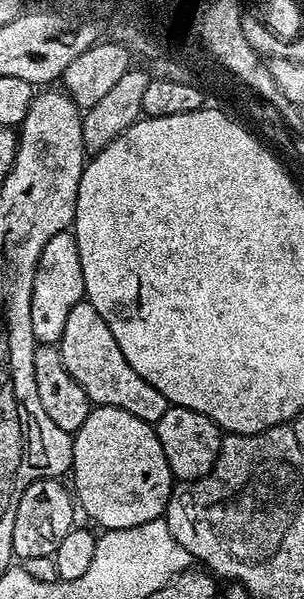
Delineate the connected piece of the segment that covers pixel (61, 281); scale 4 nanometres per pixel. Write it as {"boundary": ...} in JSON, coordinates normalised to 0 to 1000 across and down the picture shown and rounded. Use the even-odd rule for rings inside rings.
{"boundary":[[[230,384],[188,389],[188,396],[161,401],[161,409],[128,431],[122,456],[109,462],[109,503],[102,528],[109,529],[109,556],[128,576],[191,574],[201,556],[214,556],[214,534],[240,509],[276,504],[280,462],[266,456],[266,422],[253,422],[253,402]]]}

